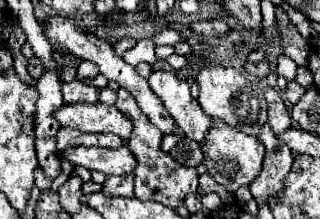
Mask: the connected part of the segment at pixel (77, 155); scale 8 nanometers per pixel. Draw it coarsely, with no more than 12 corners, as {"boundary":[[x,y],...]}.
{"boundary":[[123,144],[111,148],[69,148],[57,152],[73,166],[125,176],[135,158]]}

